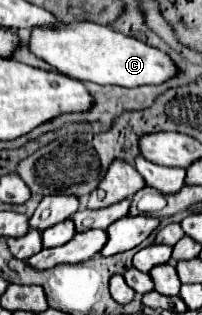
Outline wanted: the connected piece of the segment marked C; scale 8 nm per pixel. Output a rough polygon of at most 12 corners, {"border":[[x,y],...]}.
{"border":[[94,22],[32,28],[30,50],[70,78],[162,84],[180,72]]}

